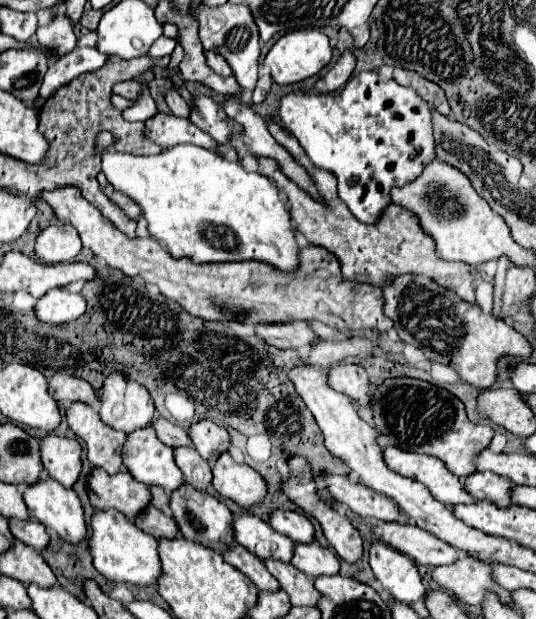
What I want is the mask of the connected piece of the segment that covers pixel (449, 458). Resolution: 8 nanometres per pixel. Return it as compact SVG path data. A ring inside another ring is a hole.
M386 378L374 392L370 392L372 424L386 438L388 444L436 456L456 476L468 476L474 468L474 456L492 440L490 424L474 424L464 412L464 404L448 390L416 378Z

